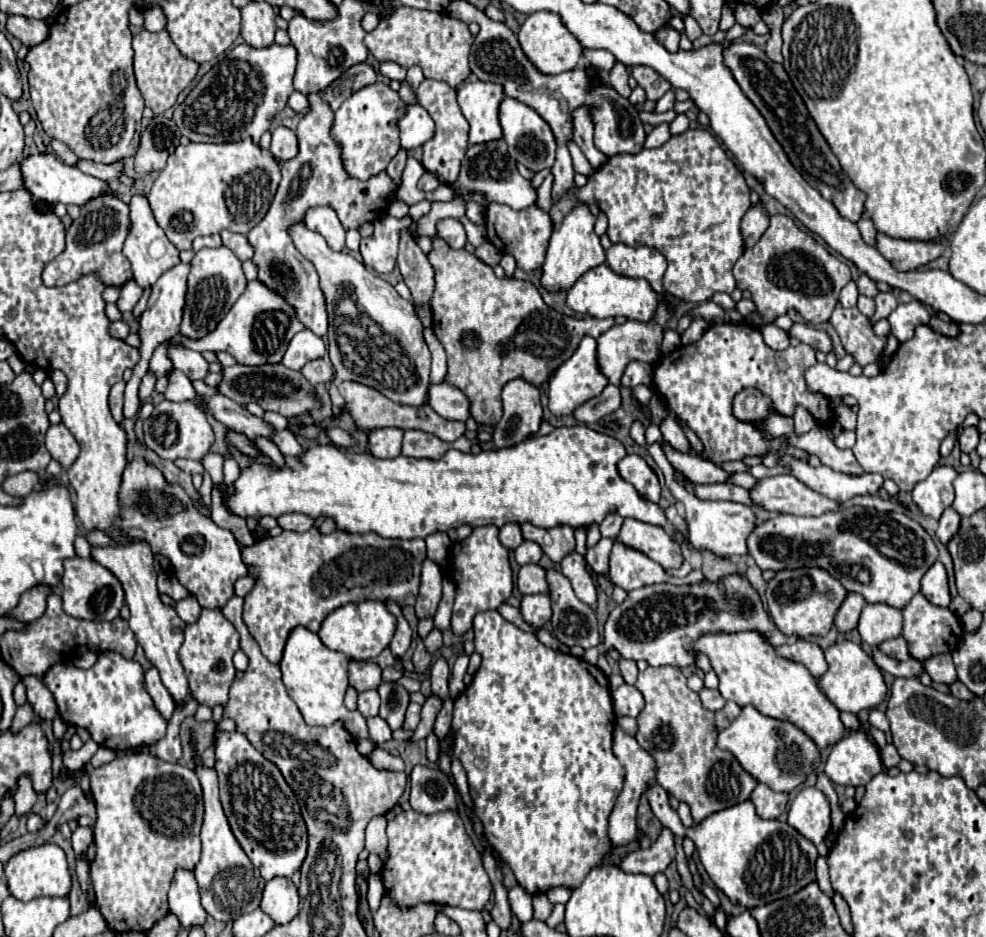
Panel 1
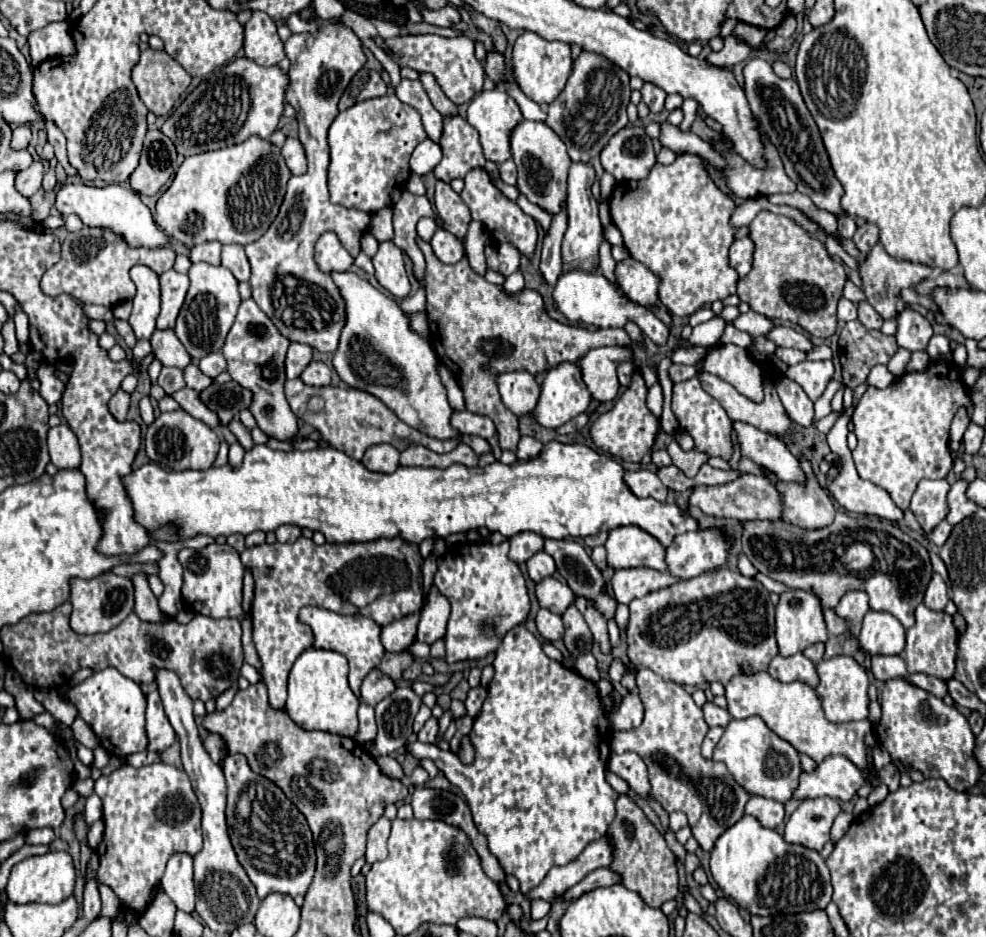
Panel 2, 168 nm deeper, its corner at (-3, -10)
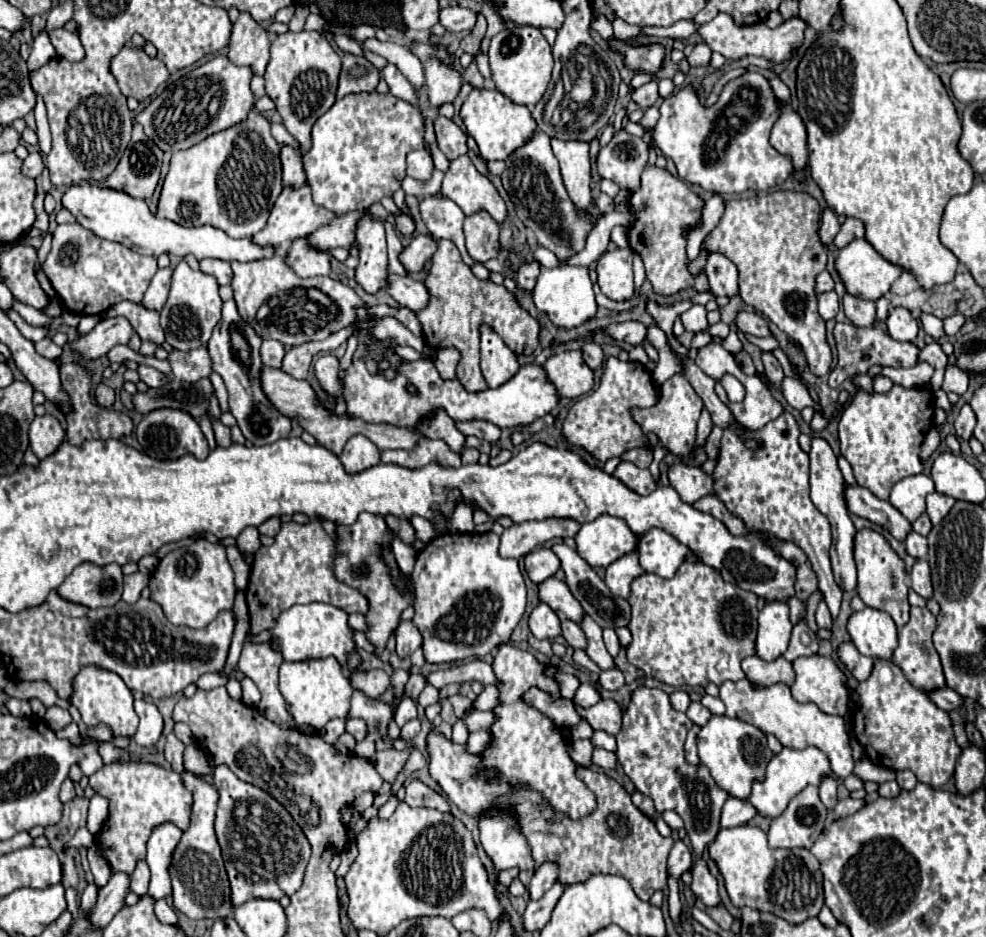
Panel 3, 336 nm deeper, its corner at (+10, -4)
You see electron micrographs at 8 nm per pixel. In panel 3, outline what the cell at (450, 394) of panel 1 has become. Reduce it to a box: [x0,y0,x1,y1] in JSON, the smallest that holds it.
[457,421,501,443]

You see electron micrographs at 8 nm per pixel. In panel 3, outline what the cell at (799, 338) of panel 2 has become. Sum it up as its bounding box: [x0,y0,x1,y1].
[735,311,769,337]

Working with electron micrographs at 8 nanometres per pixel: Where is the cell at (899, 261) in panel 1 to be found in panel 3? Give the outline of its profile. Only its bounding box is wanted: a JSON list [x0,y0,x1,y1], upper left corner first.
[835,239,903,301]

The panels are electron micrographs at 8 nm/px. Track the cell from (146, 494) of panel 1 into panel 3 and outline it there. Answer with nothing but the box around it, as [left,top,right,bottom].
[149,539,235,627]

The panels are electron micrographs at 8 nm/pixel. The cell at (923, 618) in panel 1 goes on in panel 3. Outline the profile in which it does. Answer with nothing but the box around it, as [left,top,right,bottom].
[893,607,945,693]

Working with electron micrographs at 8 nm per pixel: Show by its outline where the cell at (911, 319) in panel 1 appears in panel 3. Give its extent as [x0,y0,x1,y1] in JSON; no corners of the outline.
[887,307,919,341]

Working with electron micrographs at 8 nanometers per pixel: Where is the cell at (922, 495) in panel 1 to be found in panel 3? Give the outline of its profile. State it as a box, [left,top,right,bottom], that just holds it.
[889,473,935,523]

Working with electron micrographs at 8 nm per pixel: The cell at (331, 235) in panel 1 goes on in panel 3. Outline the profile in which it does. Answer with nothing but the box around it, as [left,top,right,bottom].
[285,239,329,277]

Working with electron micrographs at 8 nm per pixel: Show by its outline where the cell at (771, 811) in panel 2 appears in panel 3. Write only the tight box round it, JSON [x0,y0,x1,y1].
[719,797,757,829]

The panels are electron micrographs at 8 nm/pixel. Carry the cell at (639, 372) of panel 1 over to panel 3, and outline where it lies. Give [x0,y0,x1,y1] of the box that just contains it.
[581,343,603,369]

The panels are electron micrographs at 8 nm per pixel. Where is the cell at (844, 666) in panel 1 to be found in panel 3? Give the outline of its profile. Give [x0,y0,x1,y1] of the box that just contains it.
[791,657,847,715]

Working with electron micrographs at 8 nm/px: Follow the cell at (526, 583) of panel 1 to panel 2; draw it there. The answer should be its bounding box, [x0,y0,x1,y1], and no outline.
[536,577,574,615]

